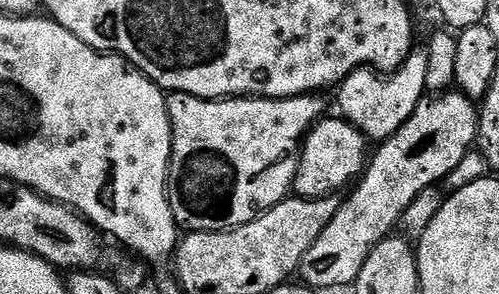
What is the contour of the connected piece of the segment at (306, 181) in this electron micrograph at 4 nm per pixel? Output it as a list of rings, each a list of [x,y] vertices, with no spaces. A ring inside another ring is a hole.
[[[324,118],[307,133],[307,139],[301,145],[299,153],[299,169],[295,175],[295,186],[293,189],[296,197],[305,200],[319,200],[323,196],[334,196],[342,193],[342,188],[346,189],[352,182],[358,181],[362,177],[369,163],[369,141],[366,136],[356,130],[348,120],[342,118]]]

